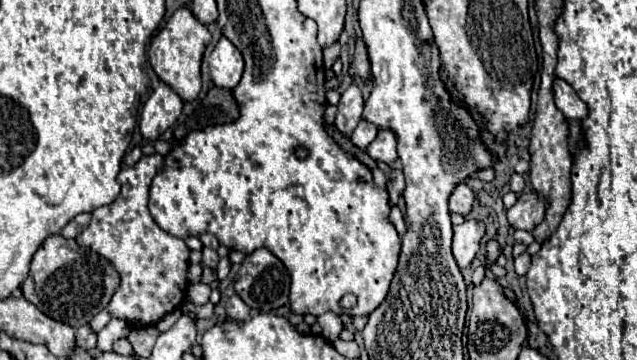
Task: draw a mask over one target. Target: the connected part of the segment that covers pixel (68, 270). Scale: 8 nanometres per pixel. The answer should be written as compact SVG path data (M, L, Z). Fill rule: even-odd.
M54 234L48 236L34 254L30 276L22 284L22 292L26 300L38 306L46 316L80 328L108 306L118 284L120 274L106 258L78 246L76 240L68 240L60 234Z

